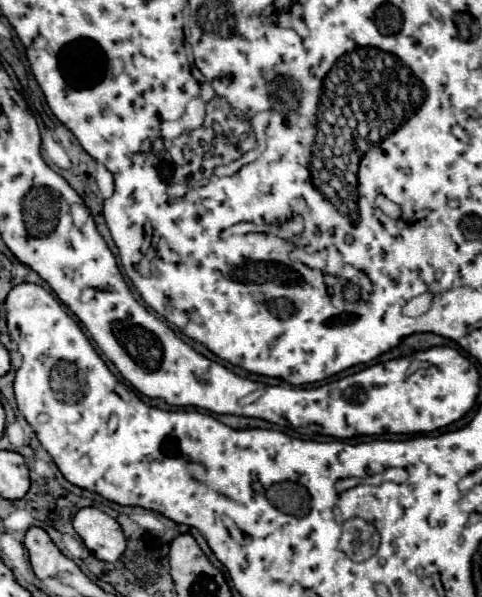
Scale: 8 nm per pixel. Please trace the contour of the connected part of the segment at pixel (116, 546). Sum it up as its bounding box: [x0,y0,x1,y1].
[73,508,125,562]

